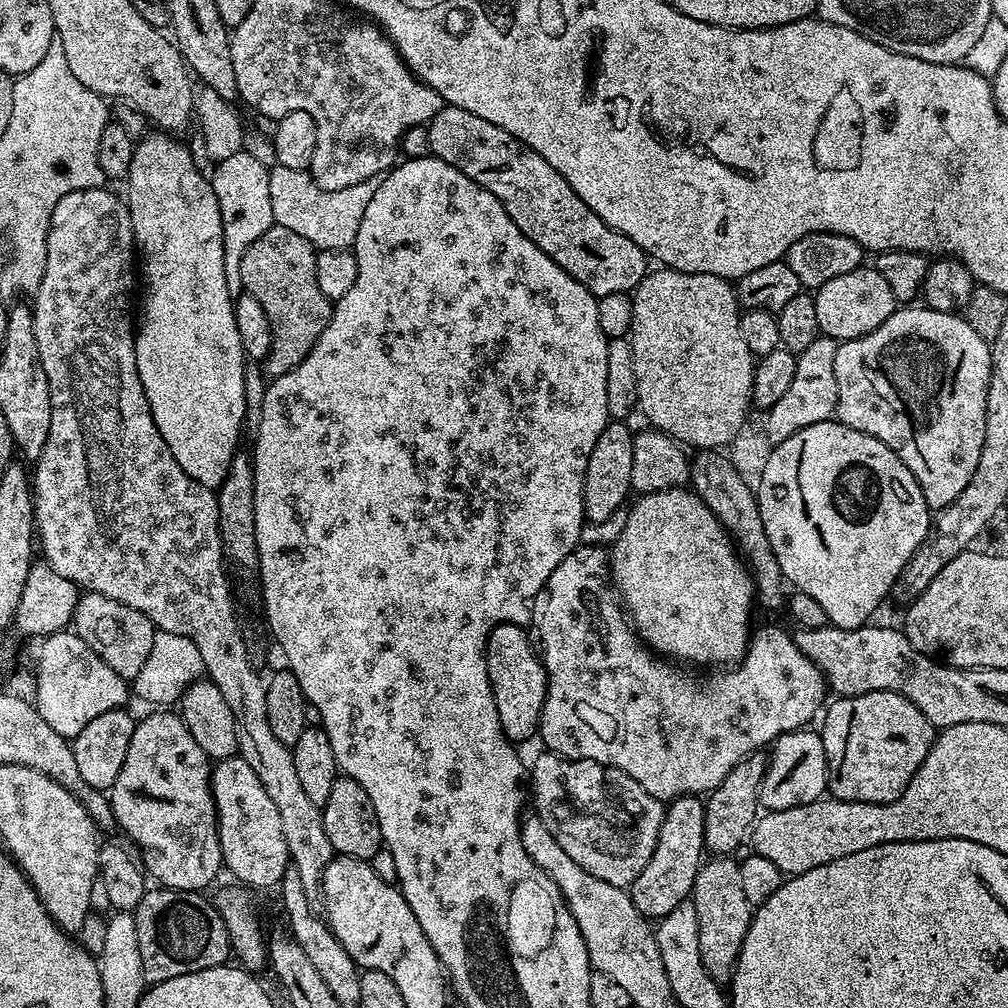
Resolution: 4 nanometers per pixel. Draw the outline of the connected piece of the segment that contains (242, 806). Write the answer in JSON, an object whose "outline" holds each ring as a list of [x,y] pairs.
{"outline":[[[239,754],[215,761],[210,772],[212,778],[212,797],[216,803],[216,829],[220,835],[220,859],[223,867],[228,868],[237,876],[241,885],[249,889],[272,888],[275,889],[280,879],[290,867],[286,834],[282,834],[282,818],[278,818],[278,809],[270,794],[266,794],[266,786],[258,782],[258,774],[250,770],[250,762],[246,762]]]}

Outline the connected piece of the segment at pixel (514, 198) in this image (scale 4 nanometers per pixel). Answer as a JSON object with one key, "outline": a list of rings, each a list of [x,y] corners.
{"outline":[[[445,106],[426,127],[429,153],[462,170],[462,174],[478,182],[478,186],[490,190],[490,194],[502,202],[514,226],[518,226],[518,230],[522,230],[522,234],[526,234],[534,246],[554,258],[554,262],[558,262],[558,266],[562,266],[570,278],[582,282],[582,286],[586,286],[586,290],[590,290],[593,296],[599,298],[606,294],[631,293],[640,285],[642,278],[648,275],[650,260],[645,252],[630,238],[626,238],[626,234],[602,222],[602,218],[598,218],[598,214],[594,214],[594,210],[590,210],[590,206],[586,206],[586,202],[574,194],[570,182],[566,182],[566,178],[562,178],[562,174],[558,174],[558,170],[546,162],[546,158],[530,150],[522,141],[514,138],[514,134],[502,130],[502,126],[494,126],[494,122],[486,122],[486,118],[478,118],[478,114],[470,114],[470,110],[451,106]]]}

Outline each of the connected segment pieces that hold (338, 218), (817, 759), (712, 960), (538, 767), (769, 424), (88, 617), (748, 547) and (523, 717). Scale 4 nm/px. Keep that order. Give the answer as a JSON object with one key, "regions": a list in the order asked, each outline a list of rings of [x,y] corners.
{"regions":[[[[276,164],[269,167],[270,203],[275,223],[302,234],[306,242],[316,249],[338,250],[351,249],[358,238],[358,226],[362,226],[362,214],[381,182],[380,176],[366,178],[358,186],[346,186],[344,190],[322,190],[316,185],[308,172],[289,170],[288,167]]],[[[801,730],[779,736],[771,745],[768,769],[760,783],[760,808],[770,812],[790,810],[819,800],[827,792],[828,763],[819,731]]],[[[716,854],[705,859],[694,878],[690,897],[690,903],[698,914],[698,954],[702,954],[702,964],[706,966],[710,978],[714,978],[721,986],[727,985],[732,979],[738,962],[738,954],[742,950],[742,942],[748,933],[754,911],[754,906],[750,902],[746,902],[746,893],[744,893],[741,881],[742,870],[739,863],[732,859],[733,857],[728,854]]],[[[547,750],[541,753],[530,764],[530,796],[536,799],[535,815],[540,816],[547,830],[557,839],[558,845],[566,850],[582,870],[603,882],[627,889],[636,881],[638,874],[642,874],[642,866],[650,862],[650,854],[654,854],[654,846],[664,821],[665,805],[642,790],[642,786],[638,786],[638,782],[634,782],[634,778],[624,772],[607,772],[603,764],[596,764],[593,760],[569,760]]],[[[821,334],[806,350],[802,350],[796,357],[794,382],[772,408],[767,409],[762,429],[768,436],[772,446],[786,442],[790,434],[798,434],[800,428],[814,426],[814,422],[831,420],[836,415],[838,402],[838,382],[834,382],[834,354],[837,341]]],[[[84,592],[81,595],[72,615],[71,627],[76,635],[82,638],[82,642],[86,642],[86,646],[90,646],[90,650],[94,650],[94,654],[98,654],[98,658],[102,658],[102,662],[106,662],[110,670],[114,670],[114,674],[118,674],[129,682],[136,677],[138,670],[142,670],[146,658],[150,655],[150,646],[154,643],[154,636],[157,634],[157,629],[153,628],[146,614],[130,606],[122,606],[122,602],[114,602],[114,598],[106,598],[97,592]]],[[[700,450],[690,460],[690,488],[700,497],[720,520],[720,525],[732,537],[737,549],[742,553],[748,570],[752,574],[754,596],[768,608],[781,607],[780,591],[786,588],[784,575],[780,572],[778,558],[774,558],[774,550],[766,538],[766,530],[762,526],[760,508],[756,504],[753,485],[744,481],[744,476],[731,464],[724,460],[725,453],[720,450]]],[[[499,624],[488,635],[488,645],[484,651],[500,729],[513,742],[528,740],[539,733],[540,715],[548,693],[548,675],[544,672],[543,659],[534,647],[533,637],[529,633],[528,637],[524,631],[518,624]]]]}

